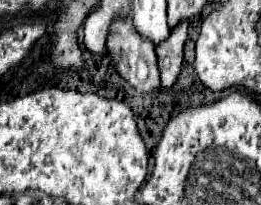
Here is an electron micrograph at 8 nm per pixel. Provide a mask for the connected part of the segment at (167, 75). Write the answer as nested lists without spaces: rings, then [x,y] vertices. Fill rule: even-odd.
[[[180,21],[174,29],[170,29],[170,37],[156,45],[158,69],[160,69],[160,79],[164,89],[170,89],[176,83],[184,59],[182,51],[184,51],[186,37],[188,37],[188,23]]]

